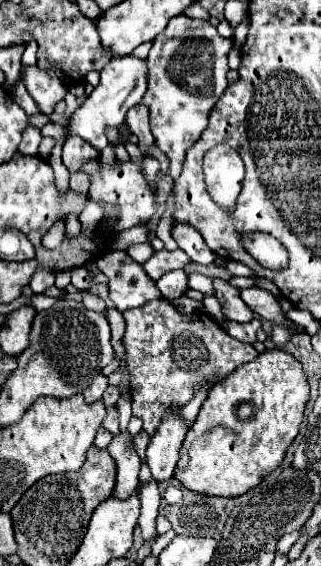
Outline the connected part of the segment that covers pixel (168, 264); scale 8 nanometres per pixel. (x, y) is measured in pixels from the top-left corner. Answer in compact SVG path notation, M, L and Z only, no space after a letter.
M177 249L177 251L157 251L151 259L147 259L145 263L141 263L141 267L145 269L145 273L157 281L163 273L173 271L173 269L181 269L185 263L189 263L189 257L185 255L185 251Z

